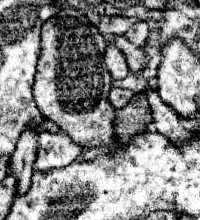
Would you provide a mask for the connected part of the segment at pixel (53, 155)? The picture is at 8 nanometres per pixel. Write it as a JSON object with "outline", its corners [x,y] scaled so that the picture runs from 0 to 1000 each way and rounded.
{"outline":[[[200,605],[200,677],[190,723],[170,741],[180,768],[240,777],[350,750],[410,695],[410,659],[370,650],[330,605]]]}

